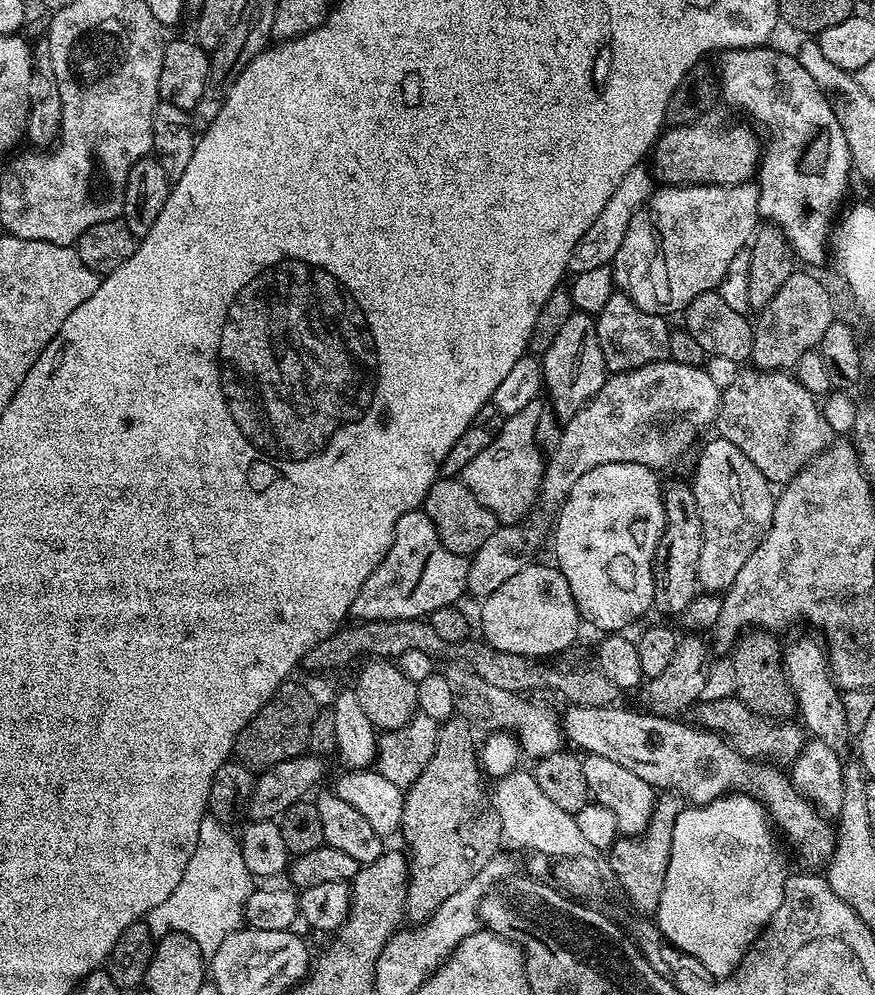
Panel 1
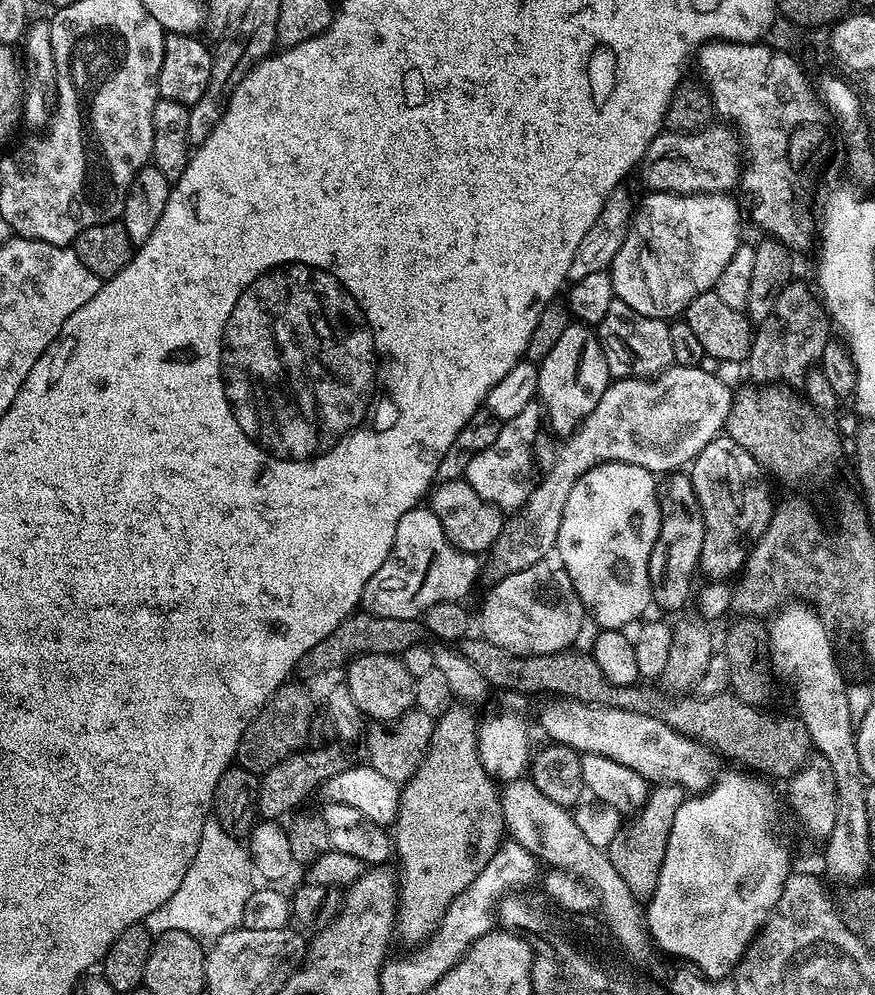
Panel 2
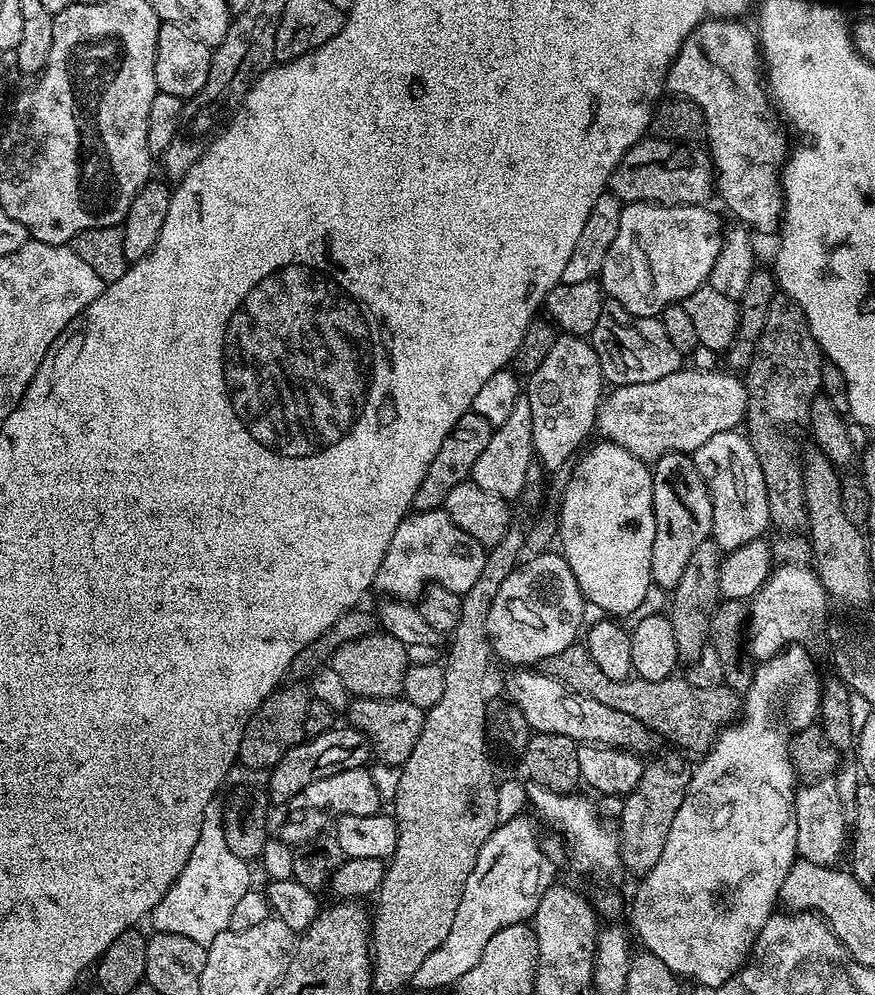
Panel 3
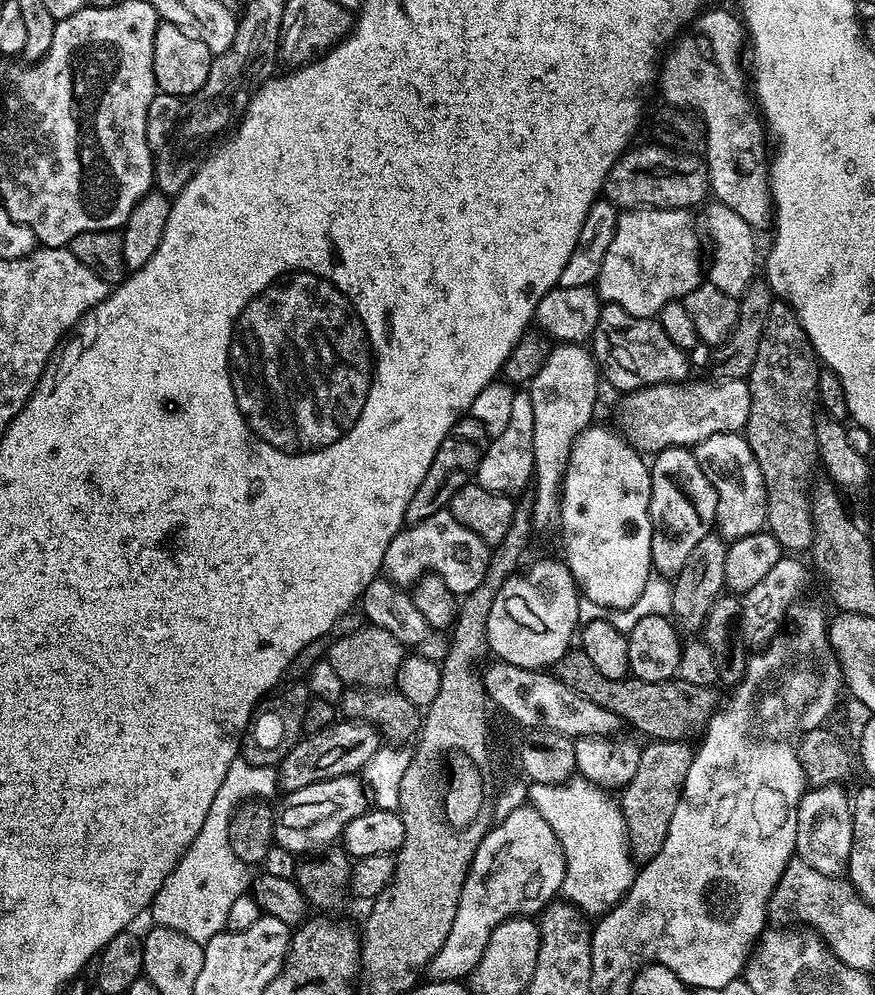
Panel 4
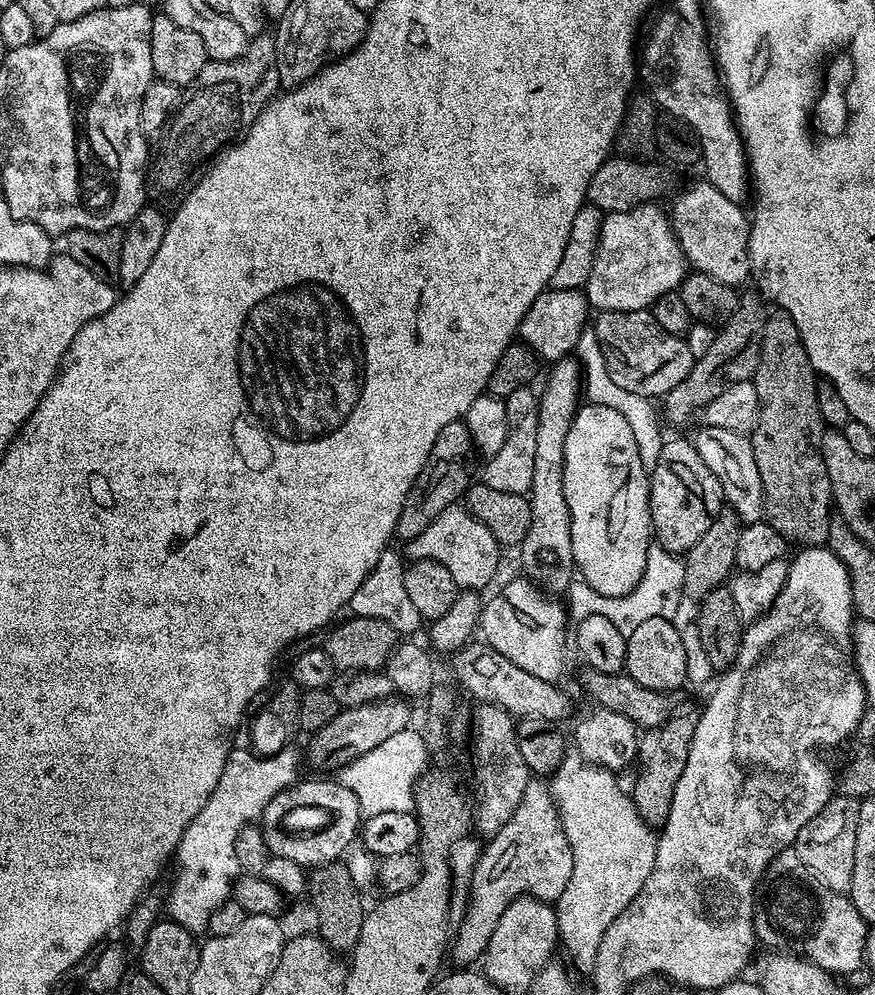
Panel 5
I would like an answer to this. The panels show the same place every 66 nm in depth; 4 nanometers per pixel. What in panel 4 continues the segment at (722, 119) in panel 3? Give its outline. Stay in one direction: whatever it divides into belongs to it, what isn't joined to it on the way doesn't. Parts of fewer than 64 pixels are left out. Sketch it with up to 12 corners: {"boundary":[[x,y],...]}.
{"boundary":[[701,11],[658,64],[704,125],[708,187],[754,230],[774,209],[735,11]]}

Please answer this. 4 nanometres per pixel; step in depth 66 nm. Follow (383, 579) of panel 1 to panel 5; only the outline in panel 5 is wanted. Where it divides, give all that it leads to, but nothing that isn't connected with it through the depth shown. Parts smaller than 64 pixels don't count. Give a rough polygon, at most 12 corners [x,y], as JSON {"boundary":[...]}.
{"boundary":[[460,502],[407,541],[409,561],[442,562],[483,590],[502,546]]}

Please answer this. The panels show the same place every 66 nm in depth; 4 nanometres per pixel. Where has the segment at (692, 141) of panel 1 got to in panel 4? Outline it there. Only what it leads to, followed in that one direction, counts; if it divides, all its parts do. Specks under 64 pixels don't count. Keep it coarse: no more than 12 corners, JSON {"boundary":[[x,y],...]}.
{"boundary":[[649,142],[610,166],[618,210],[692,210],[709,192],[700,156]]}

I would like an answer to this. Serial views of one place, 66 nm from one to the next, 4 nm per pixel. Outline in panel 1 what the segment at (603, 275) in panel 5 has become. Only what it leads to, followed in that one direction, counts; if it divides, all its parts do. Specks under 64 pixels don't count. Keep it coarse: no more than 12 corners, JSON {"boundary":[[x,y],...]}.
{"boundary":[[752,182],[657,187],[610,267],[668,318],[758,227]]}

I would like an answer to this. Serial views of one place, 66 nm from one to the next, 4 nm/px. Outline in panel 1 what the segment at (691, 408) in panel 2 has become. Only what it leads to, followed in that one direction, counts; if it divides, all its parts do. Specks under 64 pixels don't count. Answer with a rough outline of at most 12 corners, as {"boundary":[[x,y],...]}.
{"boundary":[[665,358],[609,375],[563,425],[538,497],[594,466],[674,463],[722,388]]}

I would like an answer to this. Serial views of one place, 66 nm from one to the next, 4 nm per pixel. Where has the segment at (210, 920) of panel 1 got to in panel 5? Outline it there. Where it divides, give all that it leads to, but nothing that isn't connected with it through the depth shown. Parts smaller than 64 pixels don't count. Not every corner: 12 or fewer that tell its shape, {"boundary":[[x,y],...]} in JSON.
{"boundary":[[236,746],[176,847],[166,916],[203,933],[240,831],[298,780],[295,747]]}

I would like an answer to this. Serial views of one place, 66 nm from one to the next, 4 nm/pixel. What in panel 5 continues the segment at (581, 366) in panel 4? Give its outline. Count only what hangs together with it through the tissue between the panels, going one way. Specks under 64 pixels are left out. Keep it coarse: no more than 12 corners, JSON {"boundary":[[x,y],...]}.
{"boundary":[[575,358],[539,393],[532,521],[521,573],[547,595],[577,571],[564,493],[566,434],[582,403]]}

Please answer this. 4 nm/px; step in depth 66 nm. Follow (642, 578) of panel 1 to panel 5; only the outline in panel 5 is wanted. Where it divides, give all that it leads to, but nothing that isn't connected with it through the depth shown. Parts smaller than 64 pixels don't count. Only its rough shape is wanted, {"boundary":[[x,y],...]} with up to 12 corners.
{"boundary":[[581,403],[564,493],[582,580],[626,595],[654,540],[630,422]]}

